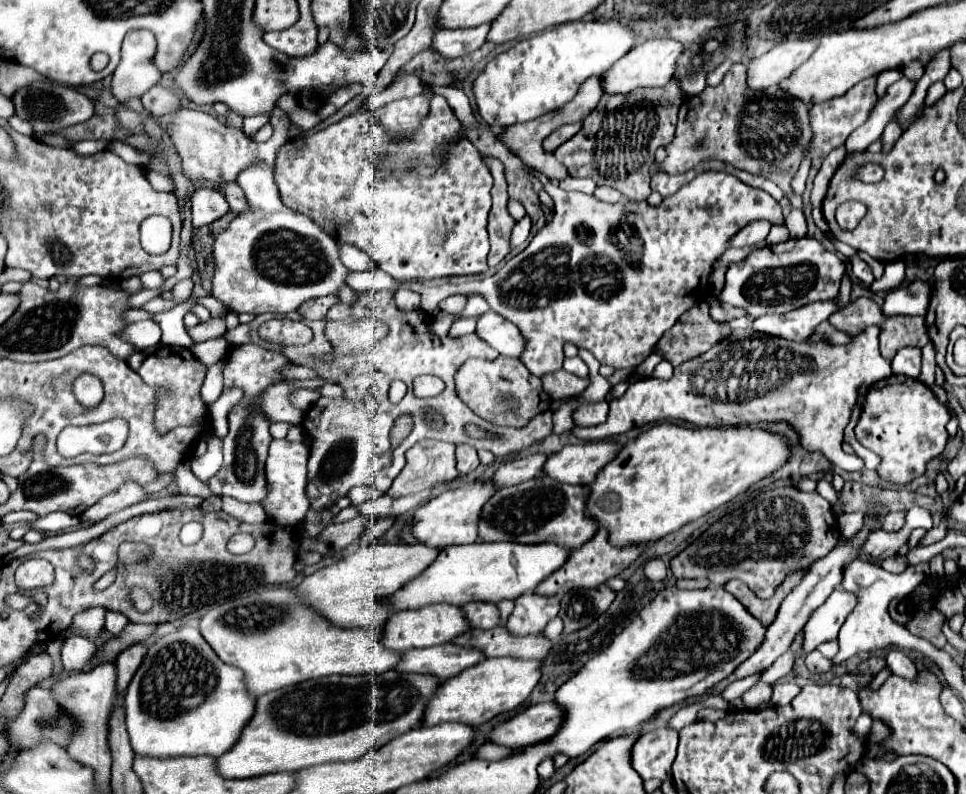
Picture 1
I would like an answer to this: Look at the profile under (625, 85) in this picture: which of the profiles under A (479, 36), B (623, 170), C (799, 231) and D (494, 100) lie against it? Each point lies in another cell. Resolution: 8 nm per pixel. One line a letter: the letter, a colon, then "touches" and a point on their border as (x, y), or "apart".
A: apart
B: touches (638, 88)
C: apart
D: touches (622, 57)

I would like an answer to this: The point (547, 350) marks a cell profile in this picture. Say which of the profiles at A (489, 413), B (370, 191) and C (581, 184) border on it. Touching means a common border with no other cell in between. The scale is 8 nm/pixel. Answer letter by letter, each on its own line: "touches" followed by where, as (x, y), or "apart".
A: touches (528, 369)
B: touches (421, 280)
C: touches (574, 190)

